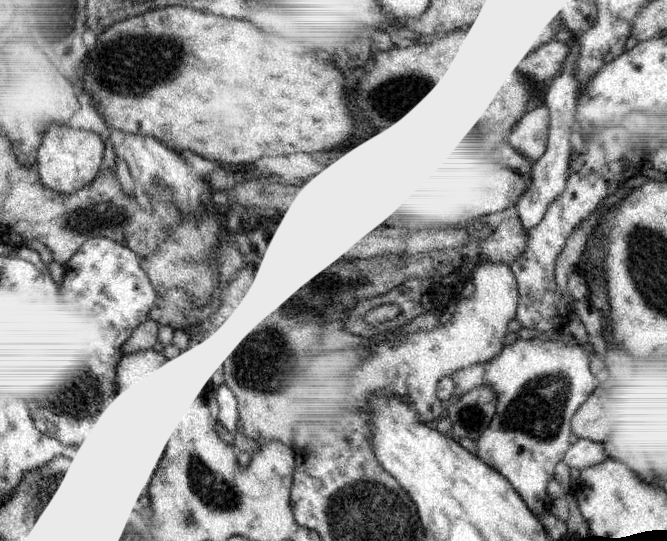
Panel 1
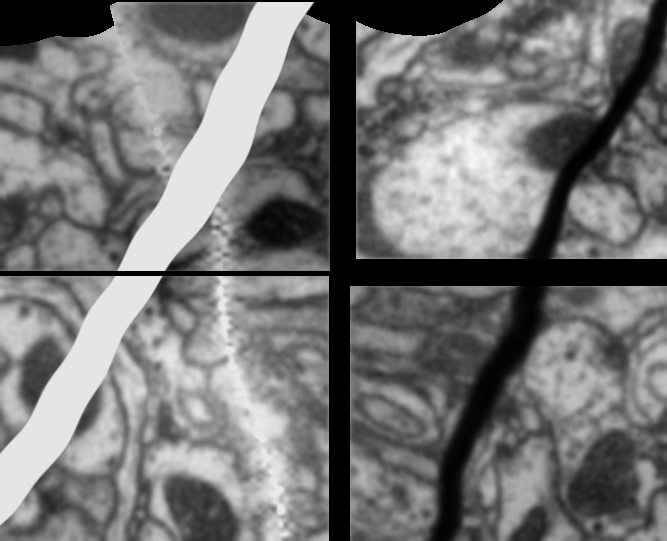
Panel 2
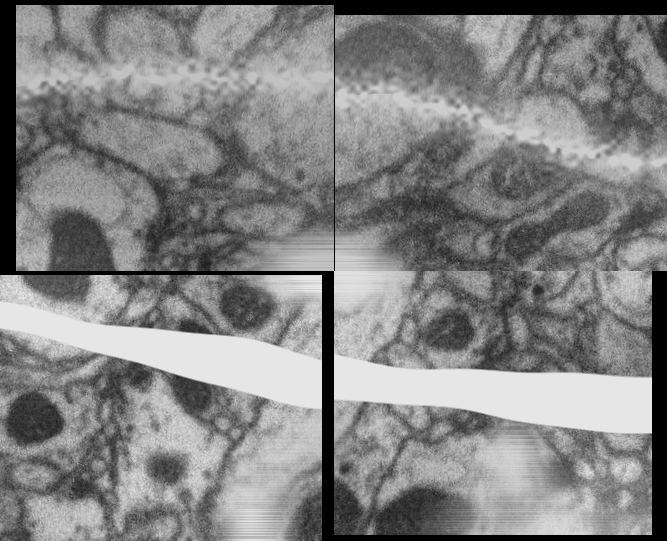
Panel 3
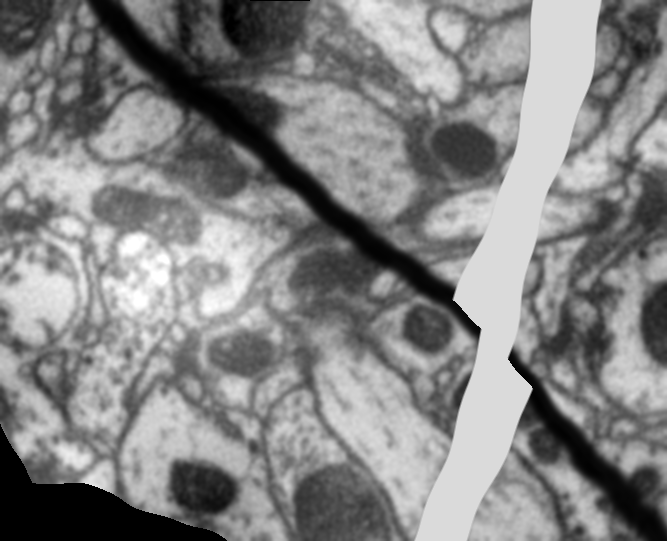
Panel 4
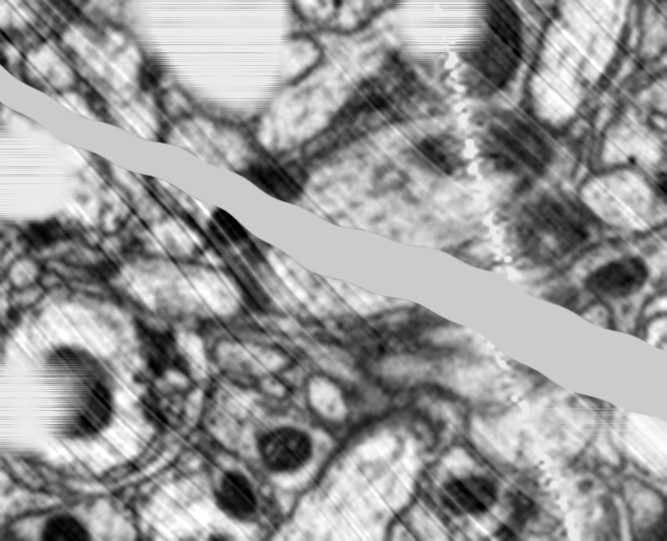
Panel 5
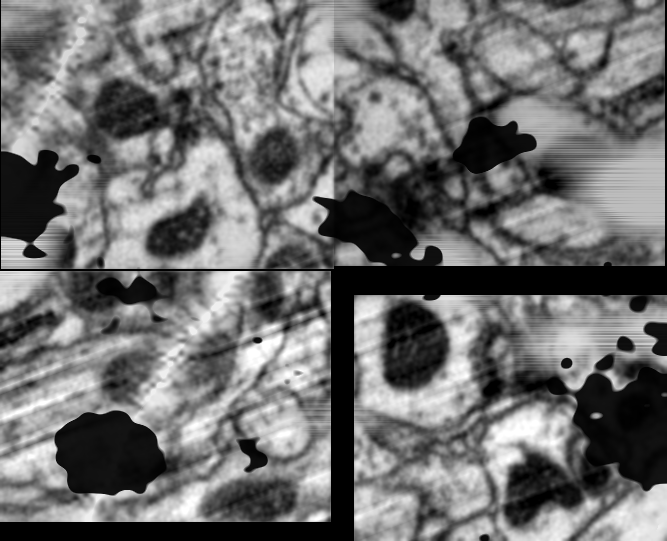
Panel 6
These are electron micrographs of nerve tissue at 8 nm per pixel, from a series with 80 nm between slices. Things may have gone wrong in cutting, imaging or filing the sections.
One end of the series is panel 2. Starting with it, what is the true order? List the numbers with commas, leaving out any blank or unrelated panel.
2, 1, 6, 4, 5, 3

